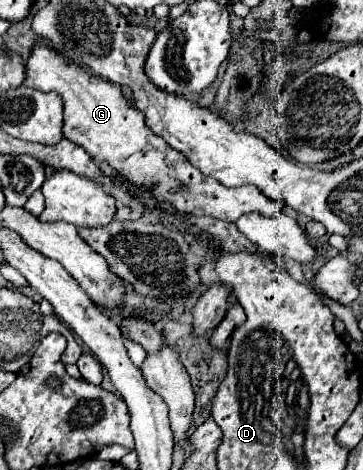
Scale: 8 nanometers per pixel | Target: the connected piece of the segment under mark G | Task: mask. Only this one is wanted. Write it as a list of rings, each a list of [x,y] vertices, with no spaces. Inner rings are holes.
[[[44,46],[32,48],[26,62],[26,84],[36,90],[56,92],[64,100],[64,136],[78,146],[82,146],[96,164],[106,162],[122,178],[134,186],[150,188],[154,198],[170,202],[182,214],[192,216],[212,216],[228,222],[236,222],[240,216],[258,212],[262,216],[276,216],[282,210],[278,200],[264,196],[254,184],[240,188],[226,188],[218,180],[204,176],[198,168],[188,164],[180,152],[168,148],[160,136],[148,132],[144,118],[128,100],[124,100],[122,90],[116,84],[108,84],[98,76],[92,76],[86,68],[68,66],[56,52]]]

